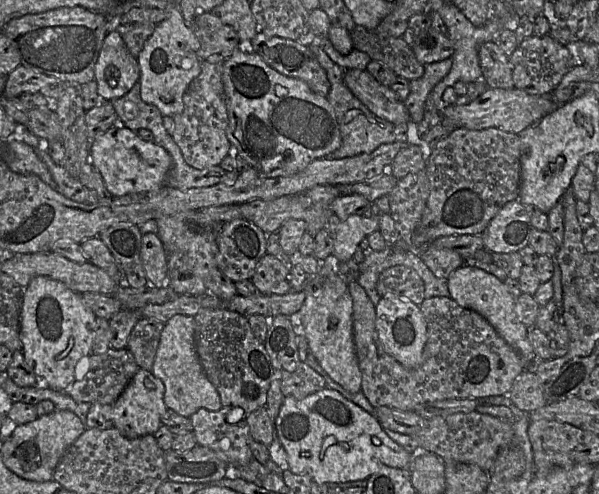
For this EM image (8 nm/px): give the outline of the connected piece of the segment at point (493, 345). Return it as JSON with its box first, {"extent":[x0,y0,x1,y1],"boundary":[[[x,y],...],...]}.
{"extent":[347,274,526,411],"boundary":[[[356,274],[347,276],[348,279],[353,302],[354,344],[362,374],[361,391],[372,406],[387,406],[403,411],[414,411],[419,405],[437,400],[451,398],[485,399],[508,395],[516,378],[526,369],[526,365],[519,354],[506,343],[483,316],[470,308],[460,306],[450,297],[440,296],[425,298],[419,306],[427,327],[427,340],[421,364],[416,368],[403,366],[385,351],[376,330],[375,306],[364,288],[356,281]]]}

